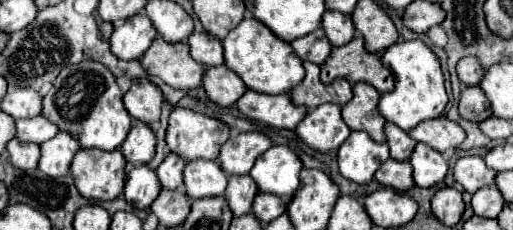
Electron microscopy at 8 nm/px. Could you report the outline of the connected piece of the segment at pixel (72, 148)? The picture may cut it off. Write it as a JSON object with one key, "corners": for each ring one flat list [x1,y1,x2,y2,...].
{"corners":[[66,131,58,133,54,139,40,145,42,157,40,157,40,171,46,171,50,177,62,177,70,173,70,163,74,155,80,151,78,139,68,135]]}

